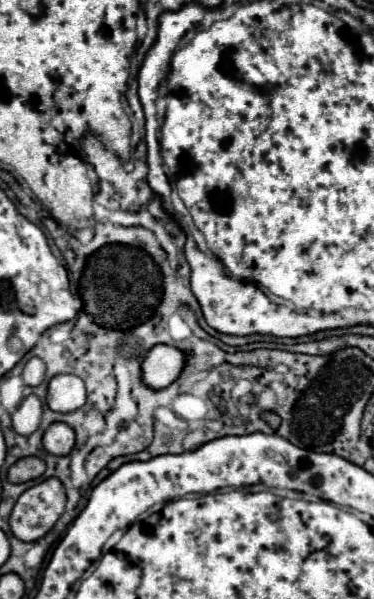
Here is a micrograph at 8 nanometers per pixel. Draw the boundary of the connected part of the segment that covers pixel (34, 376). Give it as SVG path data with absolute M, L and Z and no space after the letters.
M31 357L23 369L23 383L29 387L37 387L45 379L45 363L39 357Z

